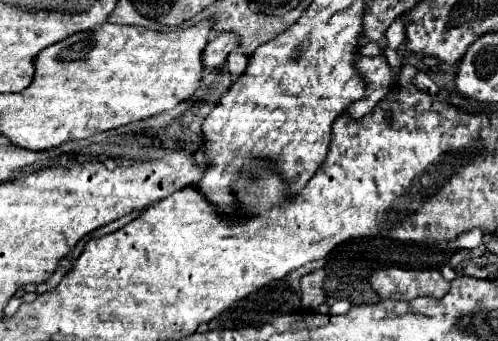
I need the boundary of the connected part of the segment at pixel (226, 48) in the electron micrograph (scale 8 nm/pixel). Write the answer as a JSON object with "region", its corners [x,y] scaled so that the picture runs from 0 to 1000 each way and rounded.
{"region":[[[442,94],[442,100],[434,100],[434,111],[426,117],[426,123],[418,123],[414,129],[414,141],[410,141],[410,158],[406,158],[406,188],[410,188],[410,199],[442,199],[442,194],[450,194],[450,176],[454,176],[454,164],[466,152],[466,147],[474,147],[474,129],[478,129],[478,106],[474,100],[450,100],[450,94]]]}

